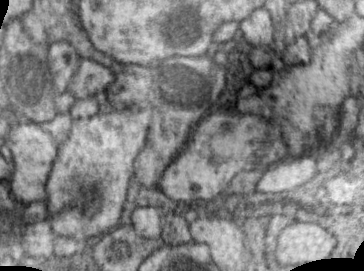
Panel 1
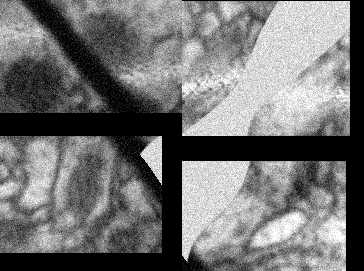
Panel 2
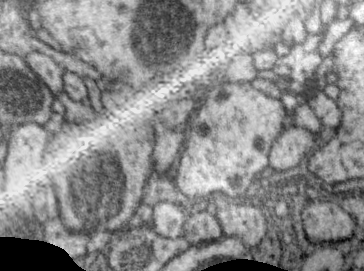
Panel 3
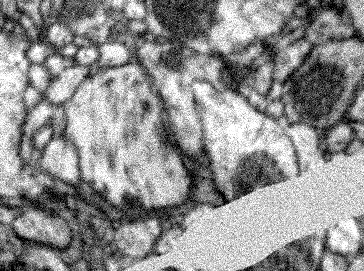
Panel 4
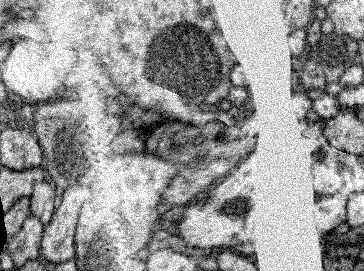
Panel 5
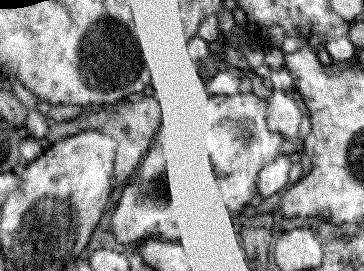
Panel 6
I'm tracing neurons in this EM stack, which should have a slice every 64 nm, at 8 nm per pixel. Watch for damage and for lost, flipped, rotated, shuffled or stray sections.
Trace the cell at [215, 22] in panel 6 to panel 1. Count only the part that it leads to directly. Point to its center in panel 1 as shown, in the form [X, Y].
[258, 31]

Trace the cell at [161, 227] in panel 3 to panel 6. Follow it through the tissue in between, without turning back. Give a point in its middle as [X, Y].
[109, 265]

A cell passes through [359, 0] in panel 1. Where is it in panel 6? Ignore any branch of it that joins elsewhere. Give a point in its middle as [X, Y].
[346, 1]

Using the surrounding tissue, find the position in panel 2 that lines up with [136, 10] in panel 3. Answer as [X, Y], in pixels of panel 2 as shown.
[81, 24]

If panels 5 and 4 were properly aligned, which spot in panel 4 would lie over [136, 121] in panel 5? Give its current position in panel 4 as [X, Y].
[238, 65]

